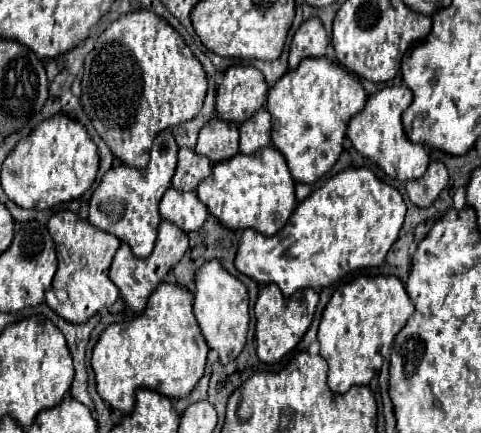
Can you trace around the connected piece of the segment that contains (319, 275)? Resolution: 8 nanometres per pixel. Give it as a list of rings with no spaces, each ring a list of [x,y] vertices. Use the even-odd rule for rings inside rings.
[[[348,168],[330,178],[320,190],[298,202],[282,232],[274,236],[264,236],[254,230],[244,230],[238,240],[234,266],[240,274],[252,278],[258,284],[276,284],[284,296],[292,296],[300,288],[314,288],[316,292],[320,292],[322,288],[338,282],[348,272],[380,266],[390,246],[398,238],[404,216],[406,204],[396,188],[378,180],[370,168]]]

